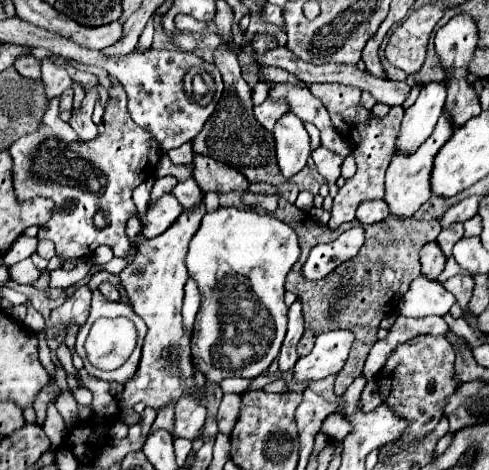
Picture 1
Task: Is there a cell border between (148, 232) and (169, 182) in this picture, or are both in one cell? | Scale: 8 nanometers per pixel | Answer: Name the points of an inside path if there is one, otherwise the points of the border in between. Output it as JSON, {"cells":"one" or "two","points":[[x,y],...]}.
{"cells":"two","points":[[151,202],[155,203],[159,198],[162,198],[165,194],[171,194]]}

